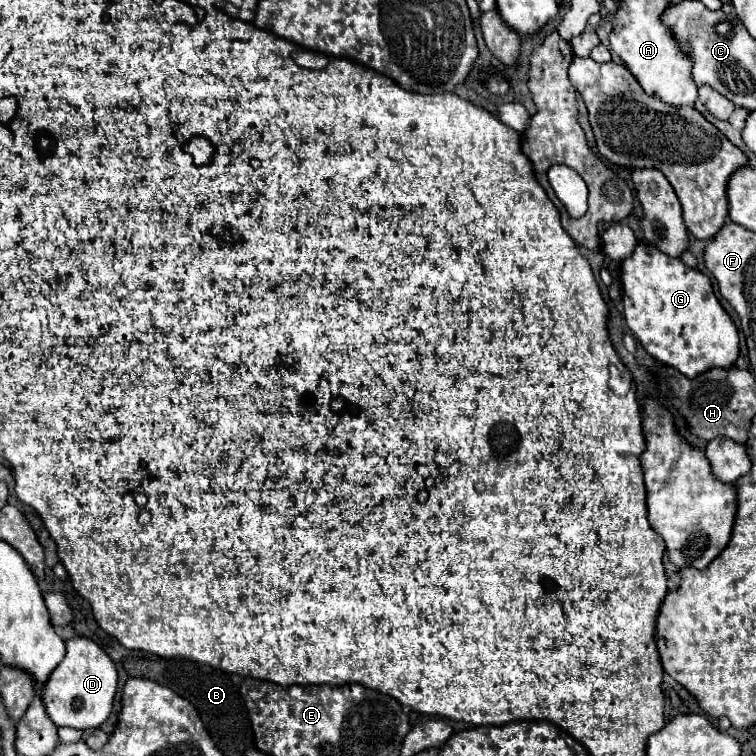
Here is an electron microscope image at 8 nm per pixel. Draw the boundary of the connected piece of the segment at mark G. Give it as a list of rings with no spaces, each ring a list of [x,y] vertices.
[[[637,242],[633,254],[619,266],[619,282],[623,288],[627,326],[655,360],[673,366],[687,378],[693,378],[711,368],[731,368],[735,364],[739,356],[737,326],[715,298],[711,280],[703,272],[685,266],[679,258],[671,258],[657,248],[647,246],[645,242]]]

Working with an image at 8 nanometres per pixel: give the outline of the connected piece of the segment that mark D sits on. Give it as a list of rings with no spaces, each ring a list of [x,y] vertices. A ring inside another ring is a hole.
[[[85,636],[69,638],[65,642],[65,648],[67,648],[65,658],[61,660],[61,664],[55,666],[55,670],[43,684],[41,700],[45,704],[47,716],[55,726],[69,726],[77,730],[99,728],[113,708],[117,670],[111,658],[93,640]]]

